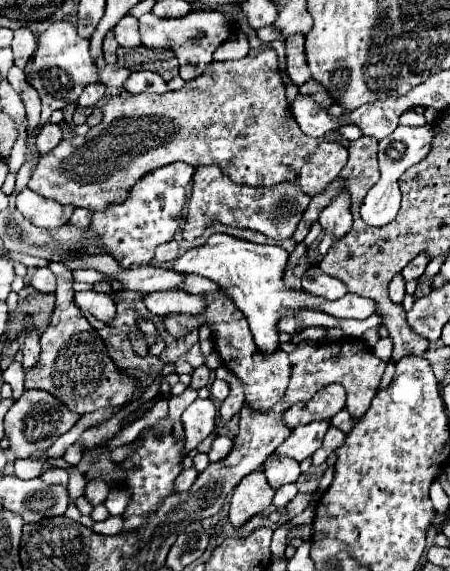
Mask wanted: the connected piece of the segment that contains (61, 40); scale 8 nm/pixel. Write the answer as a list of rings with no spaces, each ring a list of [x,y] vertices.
[[[58,20],[52,22],[46,32],[40,34],[38,38],[38,50],[28,66],[30,70],[30,84],[36,88],[42,100],[42,118],[40,126],[44,126],[54,110],[64,108],[70,102],[76,102],[78,96],[82,94],[84,86],[92,82],[104,82],[106,86],[116,86],[122,88],[130,76],[128,68],[120,68],[118,64],[106,65],[99,69],[94,66],[90,52],[88,52],[88,40],[80,38],[76,34],[76,28],[68,20]]]

